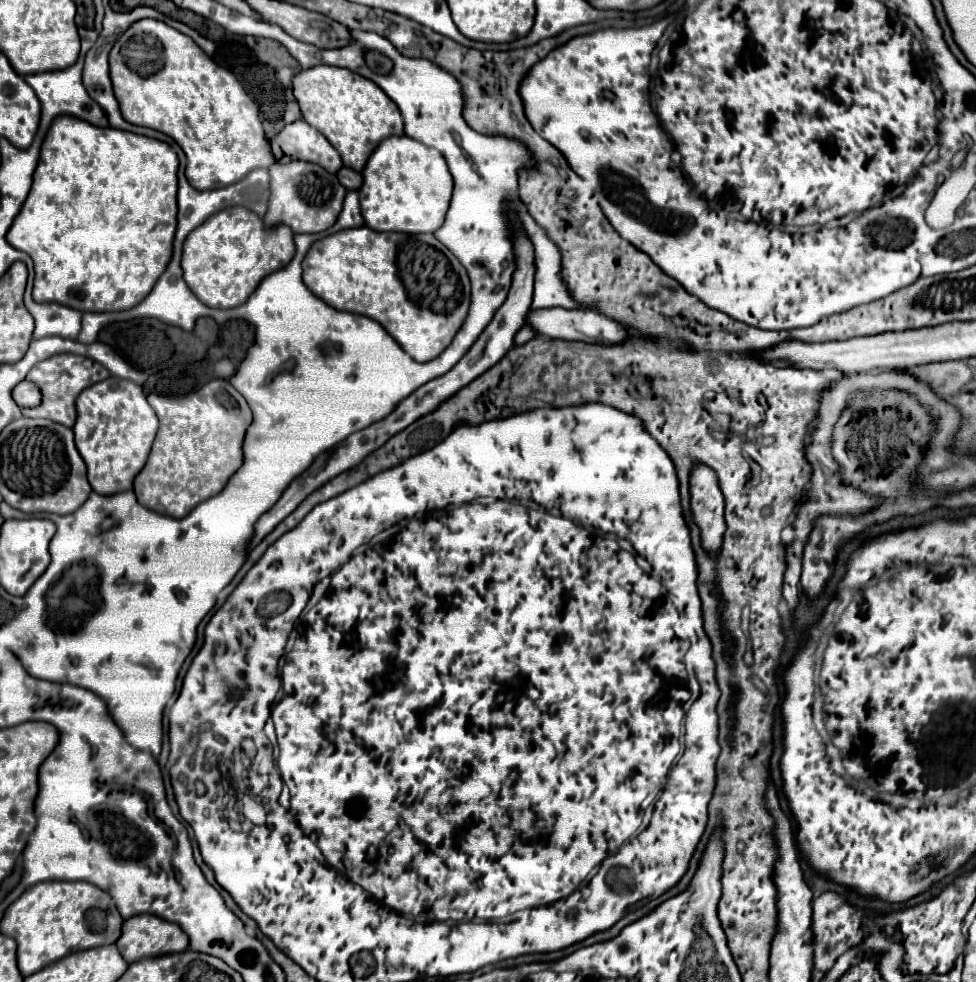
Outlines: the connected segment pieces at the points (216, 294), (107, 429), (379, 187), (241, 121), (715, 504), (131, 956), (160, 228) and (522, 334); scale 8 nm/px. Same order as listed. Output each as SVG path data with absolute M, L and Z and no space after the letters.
M236 206L208 218L184 242L182 270L188 288L210 308L242 306L258 284L272 272L288 266L296 252L294 232L288 226L266 228L254 212Z
M112 376L84 390L76 400L76 408L78 418L72 430L76 448L88 466L92 490L104 496L132 490L132 482L144 468L158 430L158 418L150 408L142 386Z
M408 136L386 138L370 156L362 176L364 184L358 194L368 228L378 232L434 234L444 224L454 186L446 160L438 150Z
M142 20L130 26L110 52L110 78L116 88L116 98L120 102L124 120L170 136L184 150L188 158L186 178L198 190L230 186L242 180L248 172L256 168L270 168L270 164L276 162L260 122L260 110L244 92L238 78L230 70L218 66L188 36L180 34L168 24L160 20Z
M702 464L692 470L692 512L702 530L704 548L716 554L722 546L722 534L726 530L724 498L718 488L716 474Z
M138 914L124 922L124 934L116 946L122 958L134 964L154 956L184 952L188 948L188 936L174 922L154 914Z
M74 116L56 118L44 138L44 144L42 144L40 162L34 172L32 190L30 190L20 214L14 218L14 224L6 236L14 248L26 252L34 260L36 276L34 276L32 298L36 302L58 302L62 306L76 308L80 312L120 312L120 310L128 310L128 308L134 308L136 304L140 304L150 294L150 290L154 288L160 274L166 270L170 256L172 256L172 242L174 242L174 234L176 234L176 212L178 212L178 204L176 204L178 176L176 174L178 174L178 156L172 150L172 146L168 146L166 142L152 140L152 138L138 136L138 134L124 132L124 130L120 132L116 128L98 128L98 126L92 126L86 120L80 120Z
M522 326L522 328L518 330L516 338L514 338L514 344L516 344L516 346L526 344L528 340L532 340L532 338L536 338L536 336L538 336L538 334L536 334L536 330L534 330L532 326Z

